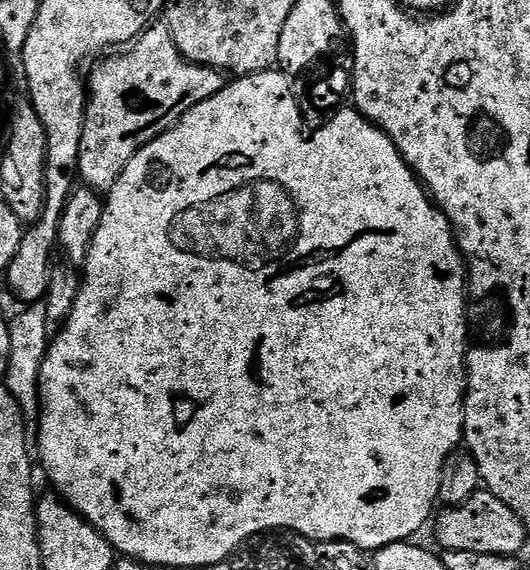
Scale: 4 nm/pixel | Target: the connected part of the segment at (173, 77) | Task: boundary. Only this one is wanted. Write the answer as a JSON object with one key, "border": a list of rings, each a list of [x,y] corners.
{"border":[[[153,23],[127,46],[125,57],[108,55],[92,74],[87,74],[87,97],[84,106],[84,130],[80,140],[80,158],[76,164],[78,177],[89,189],[104,195],[114,187],[114,183],[122,175],[126,163],[134,159],[134,155],[143,145],[149,145],[158,139],[167,129],[186,115],[198,103],[218,95],[226,84],[225,74],[218,69],[208,69],[204,65],[195,65],[187,61],[178,51],[174,39],[170,35],[167,24]]]}

